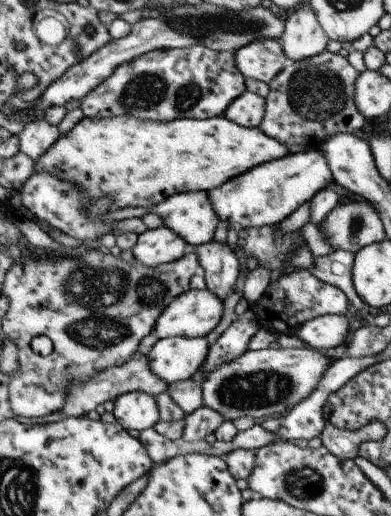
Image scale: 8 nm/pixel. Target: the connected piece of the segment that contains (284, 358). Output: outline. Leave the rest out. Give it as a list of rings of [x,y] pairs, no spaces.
[[[311,347],[247,350],[241,357],[205,375],[200,383],[202,405],[217,411],[231,422],[241,416],[257,422],[280,417],[309,397],[333,360],[325,352],[315,351]]]

